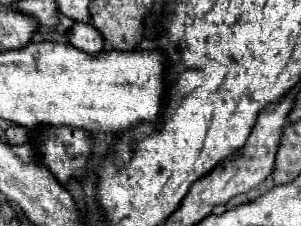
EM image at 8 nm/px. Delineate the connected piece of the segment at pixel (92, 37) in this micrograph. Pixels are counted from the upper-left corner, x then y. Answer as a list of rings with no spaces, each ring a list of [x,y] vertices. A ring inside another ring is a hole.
[[[75,24],[69,32],[69,42],[91,56],[103,52],[103,38],[91,24]]]

